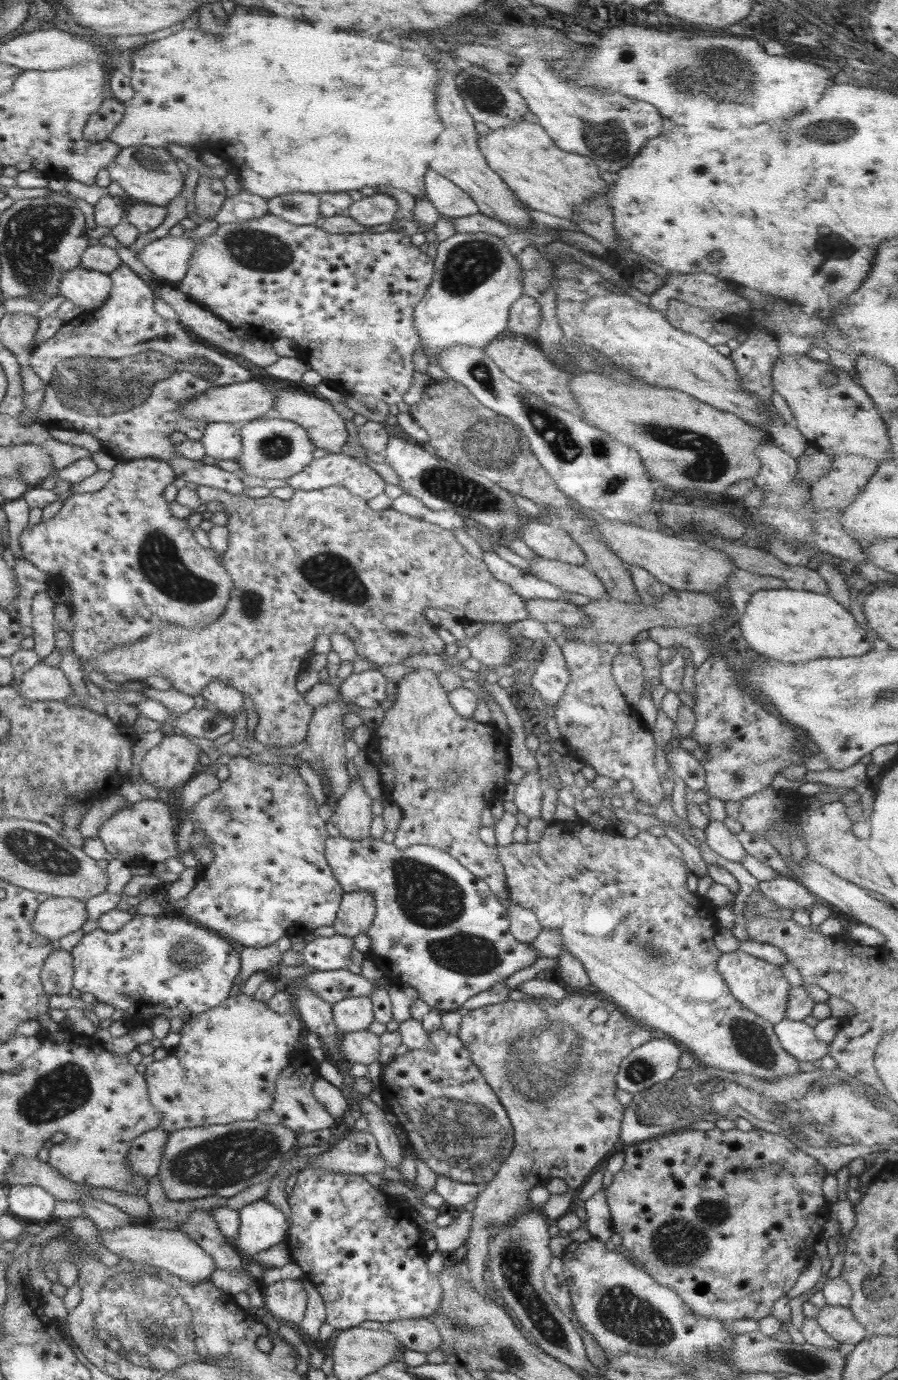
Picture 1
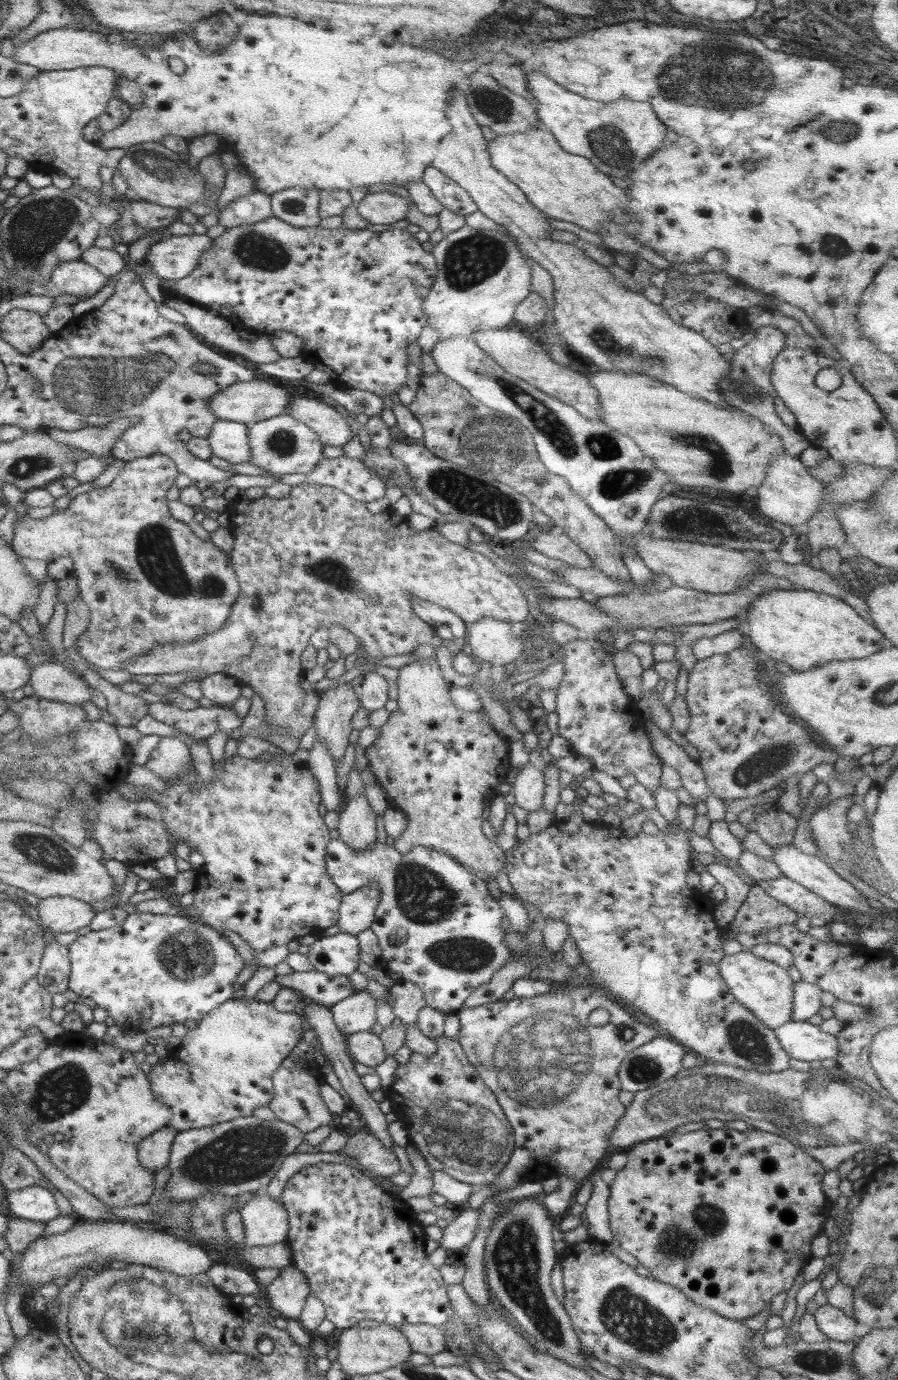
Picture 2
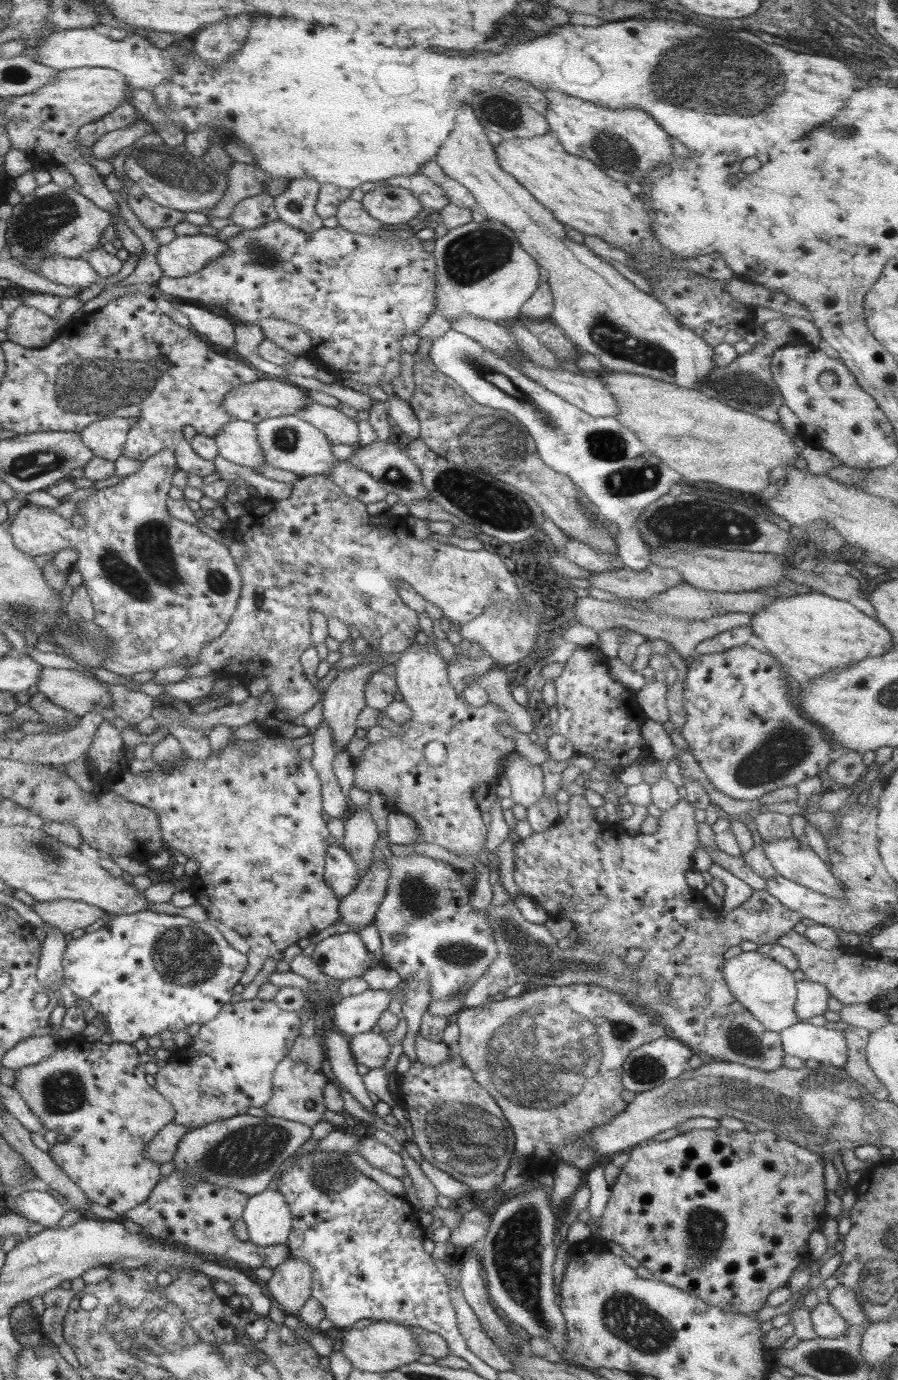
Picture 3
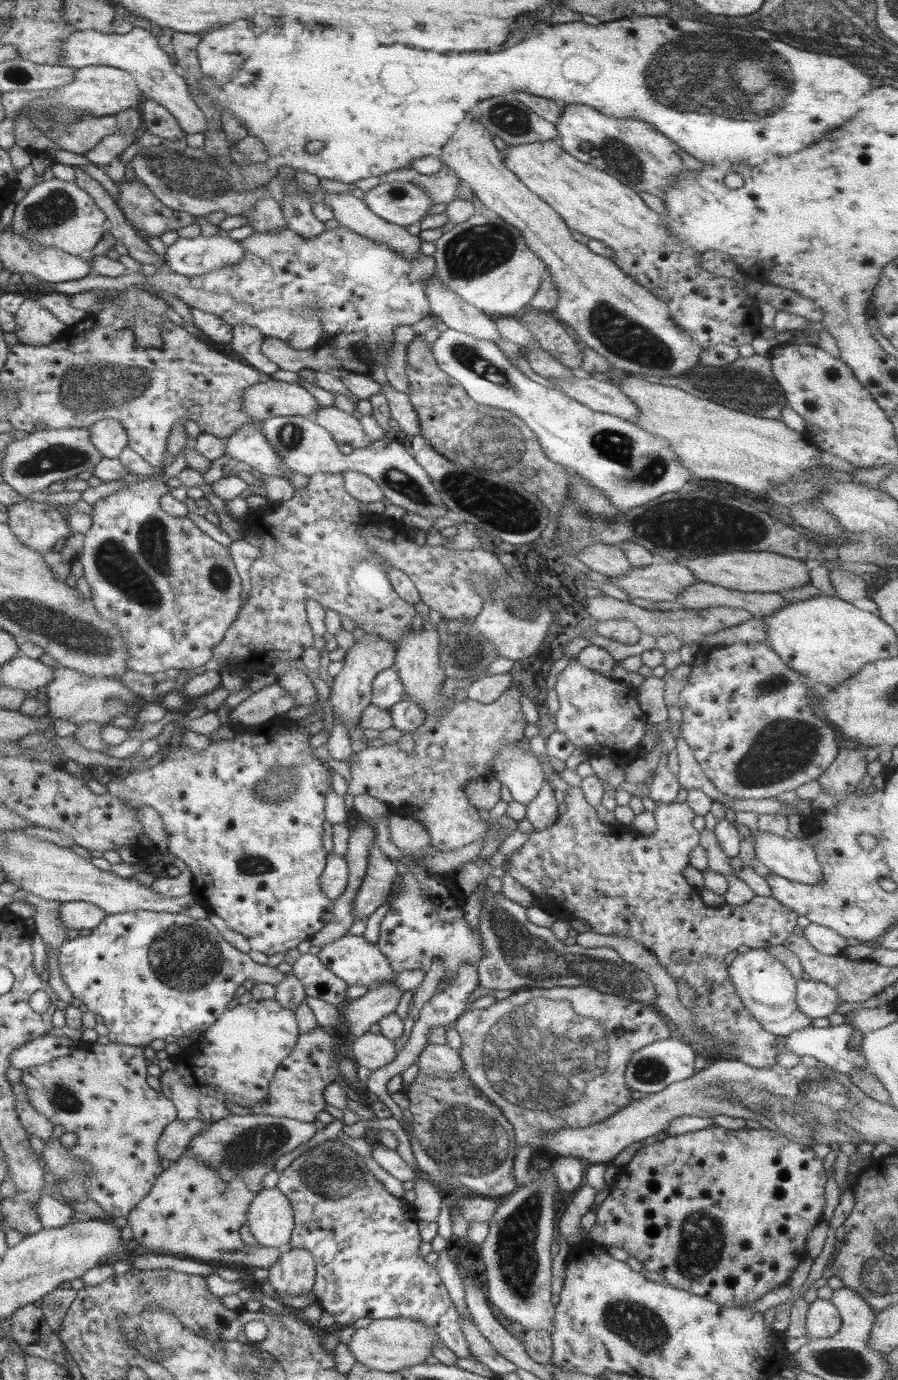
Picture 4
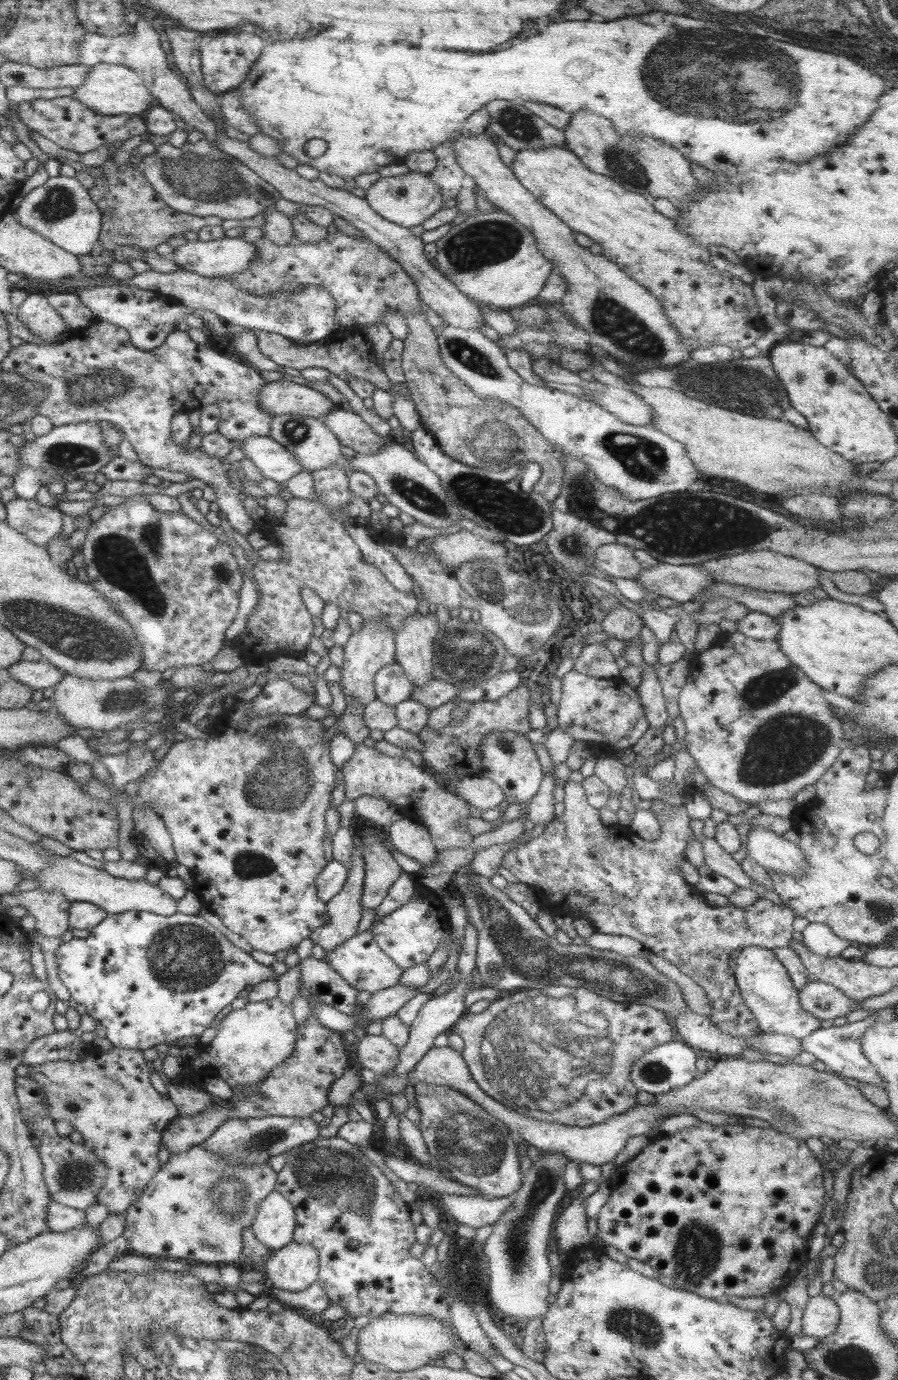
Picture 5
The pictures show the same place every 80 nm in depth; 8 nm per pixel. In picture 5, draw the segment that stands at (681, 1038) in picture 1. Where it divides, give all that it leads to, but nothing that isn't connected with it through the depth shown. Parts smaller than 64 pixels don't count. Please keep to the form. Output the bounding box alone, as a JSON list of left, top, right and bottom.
[501,780,796,1062]

